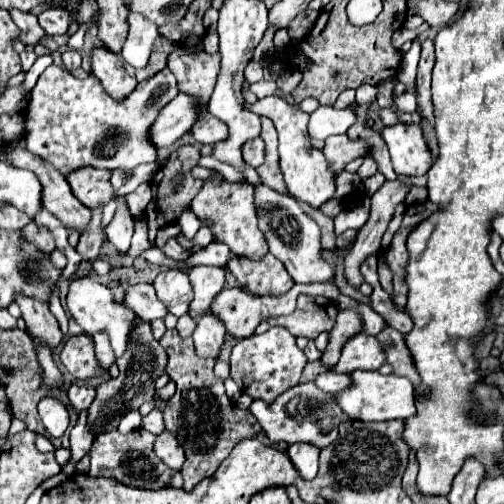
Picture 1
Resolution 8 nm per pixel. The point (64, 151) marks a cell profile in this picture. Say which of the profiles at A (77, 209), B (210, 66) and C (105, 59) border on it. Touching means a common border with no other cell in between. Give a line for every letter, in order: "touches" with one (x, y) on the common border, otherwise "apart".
A: touches (46, 161)
B: touches (175, 78)
C: touches (109, 93)

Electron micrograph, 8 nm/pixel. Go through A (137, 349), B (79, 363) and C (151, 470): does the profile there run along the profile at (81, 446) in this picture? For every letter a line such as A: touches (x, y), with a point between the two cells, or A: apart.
A: touches (87, 425)
B: apart
C: touches (92, 445)

